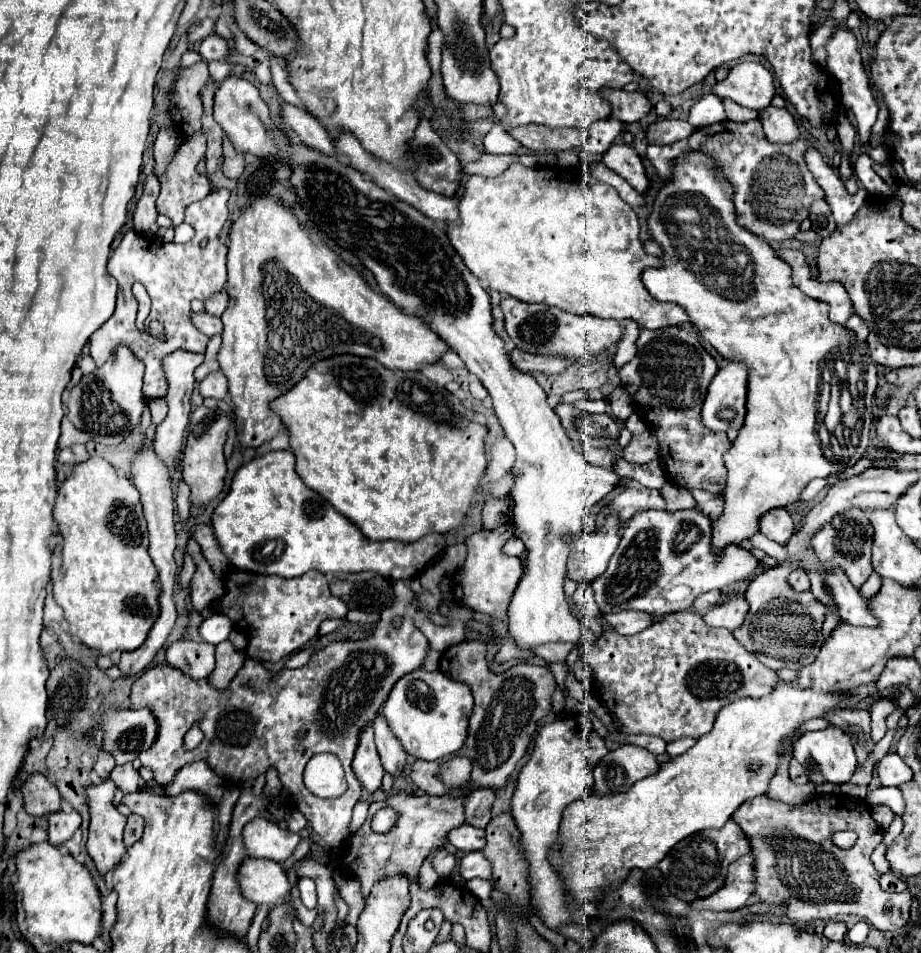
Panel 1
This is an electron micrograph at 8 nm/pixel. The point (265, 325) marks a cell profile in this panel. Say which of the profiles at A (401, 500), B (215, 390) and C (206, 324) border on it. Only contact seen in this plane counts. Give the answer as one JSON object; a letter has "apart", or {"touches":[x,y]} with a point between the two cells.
{"A":{"touches":[326,359]},"B":{"touches":[227,382]},"C":{"touches":[222,324]}}

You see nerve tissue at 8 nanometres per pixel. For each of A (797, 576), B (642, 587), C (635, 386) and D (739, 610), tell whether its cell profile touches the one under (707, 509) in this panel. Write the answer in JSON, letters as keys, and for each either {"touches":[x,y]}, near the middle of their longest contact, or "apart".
{"A":"apart","B":{"touches":[704,514]},"C":{"touches":[705,491]},"D":"apart"}

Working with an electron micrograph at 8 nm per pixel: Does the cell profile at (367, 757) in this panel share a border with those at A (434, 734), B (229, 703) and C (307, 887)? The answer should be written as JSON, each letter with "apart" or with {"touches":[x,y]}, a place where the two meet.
{"A":"apart","B":{"touches":[353,756]},"C":"apart"}

